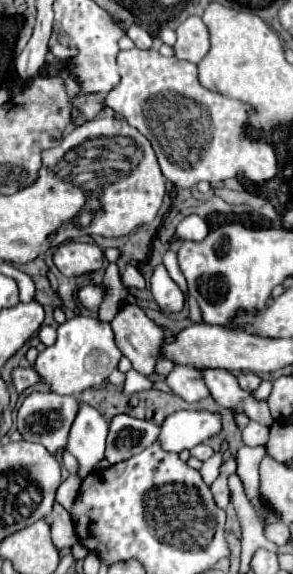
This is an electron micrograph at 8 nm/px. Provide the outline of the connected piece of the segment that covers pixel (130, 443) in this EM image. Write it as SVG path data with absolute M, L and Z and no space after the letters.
M118 413L110 421L106 437L106 459L112 465L118 461L126 461L156 443L158 433L160 427L156 423L132 417L128 413Z

